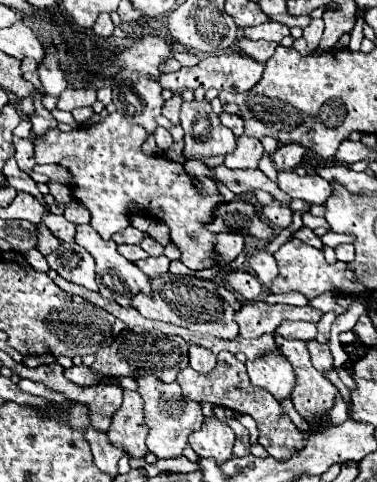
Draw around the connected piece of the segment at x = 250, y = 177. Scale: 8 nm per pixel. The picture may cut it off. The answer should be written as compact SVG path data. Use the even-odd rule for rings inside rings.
M217 165L217 167L211 167L209 179L213 179L215 183L227 185L227 189L231 189L235 195L247 195L257 189L263 189L263 191L271 193L275 199L279 199L281 203L287 203L287 205L291 203L289 195L285 195L277 187L277 183L271 181L259 169L227 169L225 165Z

